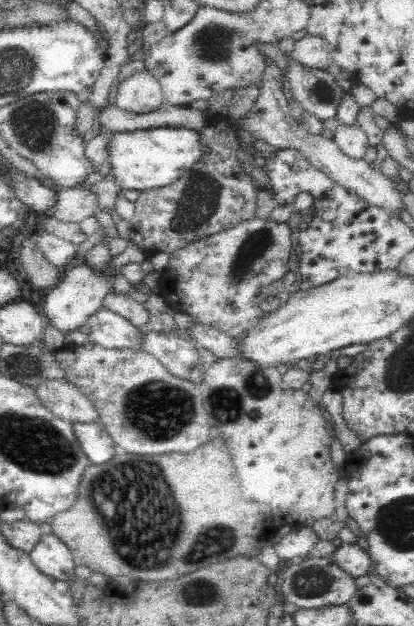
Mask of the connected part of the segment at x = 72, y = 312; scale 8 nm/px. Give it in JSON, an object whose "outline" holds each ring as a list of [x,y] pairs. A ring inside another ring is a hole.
{"outline":[[[87,262],[80,263],[72,269],[67,270],[59,283],[50,289],[50,291],[47,291],[45,295],[45,318],[64,334],[70,332],[70,330],[82,329],[86,318],[89,318],[98,309],[103,308],[106,295],[113,290],[115,271],[112,262],[102,272],[98,272]]]}

